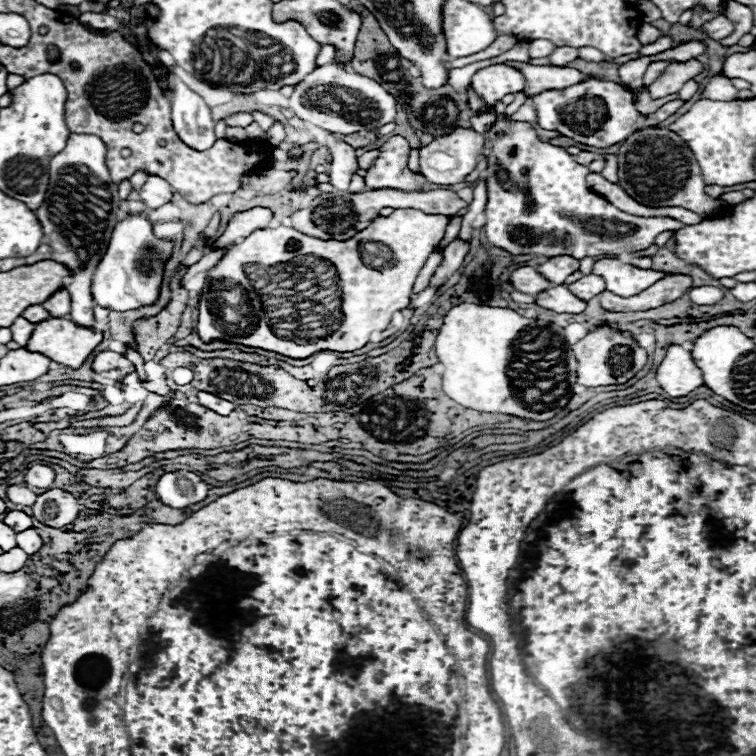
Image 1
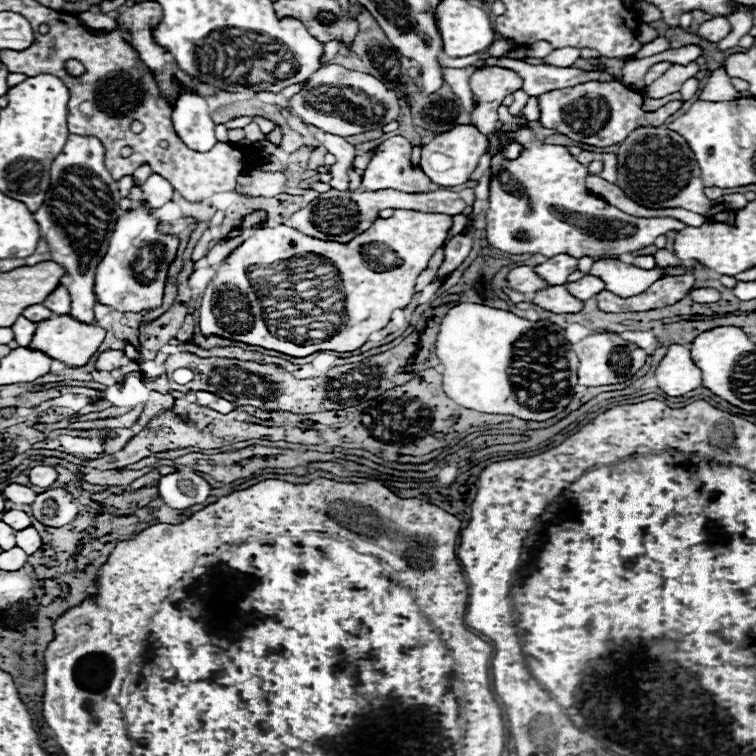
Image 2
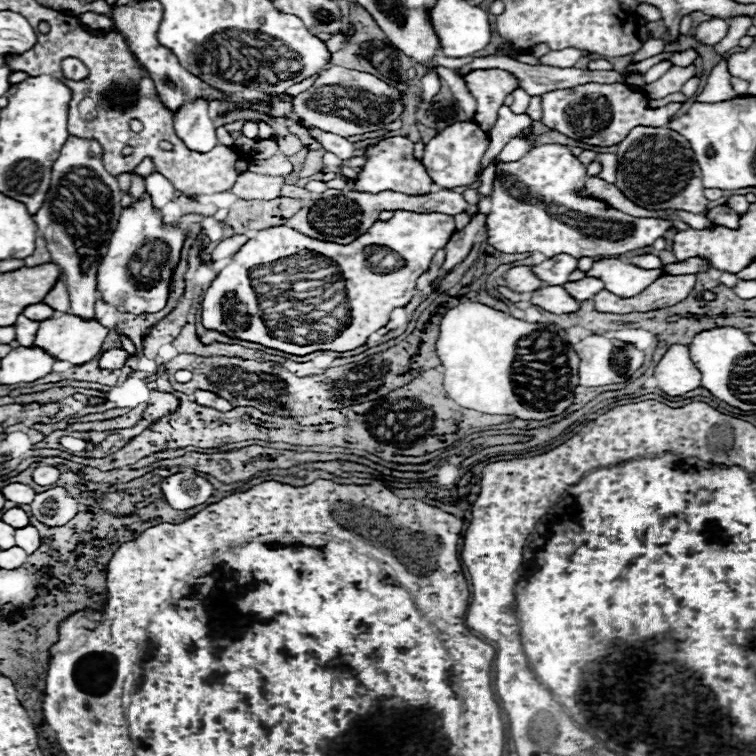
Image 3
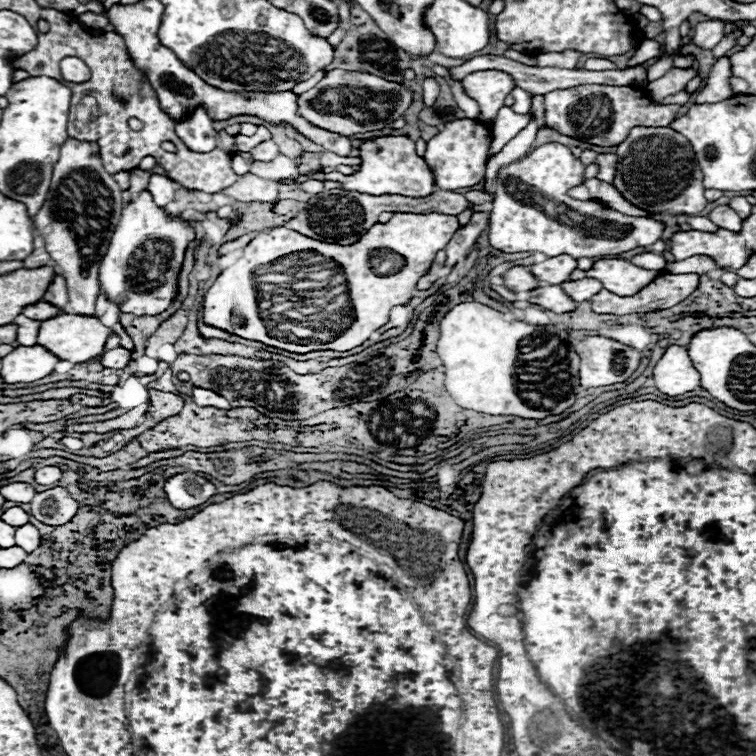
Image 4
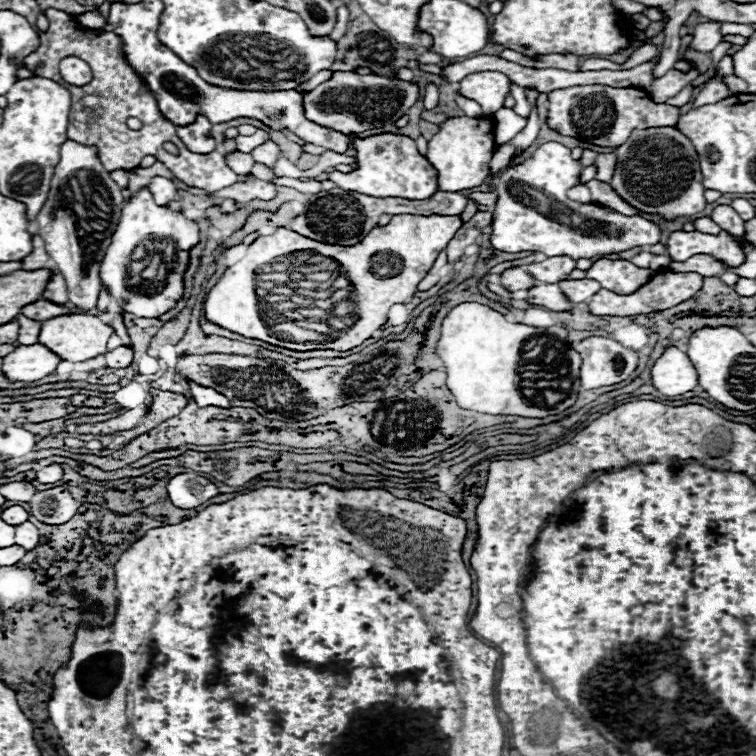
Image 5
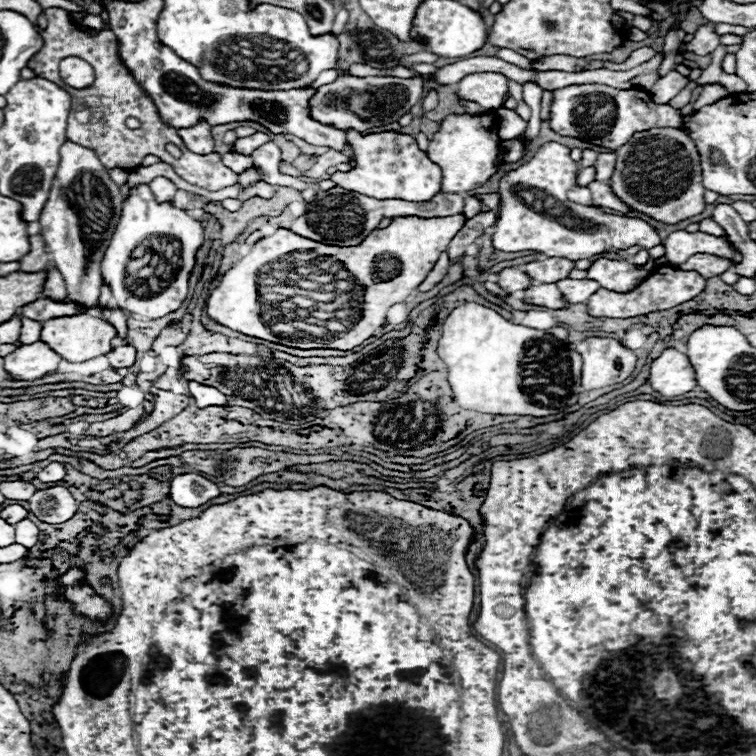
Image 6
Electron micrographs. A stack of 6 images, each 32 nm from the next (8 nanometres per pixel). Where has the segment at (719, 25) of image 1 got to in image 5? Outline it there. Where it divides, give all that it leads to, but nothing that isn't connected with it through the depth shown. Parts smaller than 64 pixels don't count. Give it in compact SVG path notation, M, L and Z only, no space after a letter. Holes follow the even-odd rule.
M704 22L696 26L694 40L690 46L696 48L698 52L712 52L720 42L722 42L720 22Z

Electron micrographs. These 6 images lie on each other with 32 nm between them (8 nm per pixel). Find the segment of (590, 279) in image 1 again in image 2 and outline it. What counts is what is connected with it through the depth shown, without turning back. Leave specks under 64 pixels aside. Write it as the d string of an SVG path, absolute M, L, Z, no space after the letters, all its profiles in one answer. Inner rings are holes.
M590 274L568 284L568 292L572 292L572 296L576 296L578 300L590 300L602 290L604 290L604 282L598 276L590 276Z

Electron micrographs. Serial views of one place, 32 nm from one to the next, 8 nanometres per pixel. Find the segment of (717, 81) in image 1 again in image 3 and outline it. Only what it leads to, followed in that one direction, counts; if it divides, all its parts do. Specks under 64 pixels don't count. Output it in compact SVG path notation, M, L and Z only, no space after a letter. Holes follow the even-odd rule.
M722 60L718 66L714 66L710 70L710 76L706 80L704 90L698 94L698 102L724 102L724 100L732 100L738 94L734 92L732 84L730 84L730 74L726 68L726 60Z

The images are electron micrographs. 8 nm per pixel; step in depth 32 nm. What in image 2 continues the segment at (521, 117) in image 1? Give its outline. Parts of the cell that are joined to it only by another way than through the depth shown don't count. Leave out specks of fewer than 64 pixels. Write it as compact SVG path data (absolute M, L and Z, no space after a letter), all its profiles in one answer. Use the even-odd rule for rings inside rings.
M530 98L530 100L528 100L528 104L524 106L524 110L522 110L518 116L524 116L524 118L526 118L526 120L530 120L530 122L538 120L540 110L538 110L538 104L536 104L536 98Z

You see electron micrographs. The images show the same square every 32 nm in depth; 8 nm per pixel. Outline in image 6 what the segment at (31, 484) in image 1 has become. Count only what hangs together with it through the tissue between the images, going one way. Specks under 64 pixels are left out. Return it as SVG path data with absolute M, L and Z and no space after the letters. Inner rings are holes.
M52 462L38 472L38 480L40 482L58 482L58 480L64 478L64 474L66 474L64 466L60 462Z

